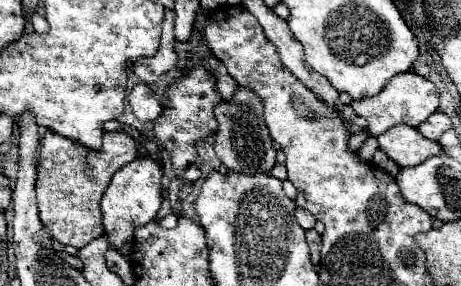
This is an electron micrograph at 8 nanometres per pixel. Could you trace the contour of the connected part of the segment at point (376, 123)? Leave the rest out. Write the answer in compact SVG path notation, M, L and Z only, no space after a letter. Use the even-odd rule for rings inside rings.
M402 72L402 74L396 74L388 82L388 86L382 92L378 92L376 96L354 100L352 104L354 104L356 114L368 120L368 124L370 124L368 130L372 134L382 134L396 124L408 124L408 126L416 128L420 122L424 122L428 116L432 116L438 110L440 98L438 98L436 86L430 80L426 80L414 72Z

